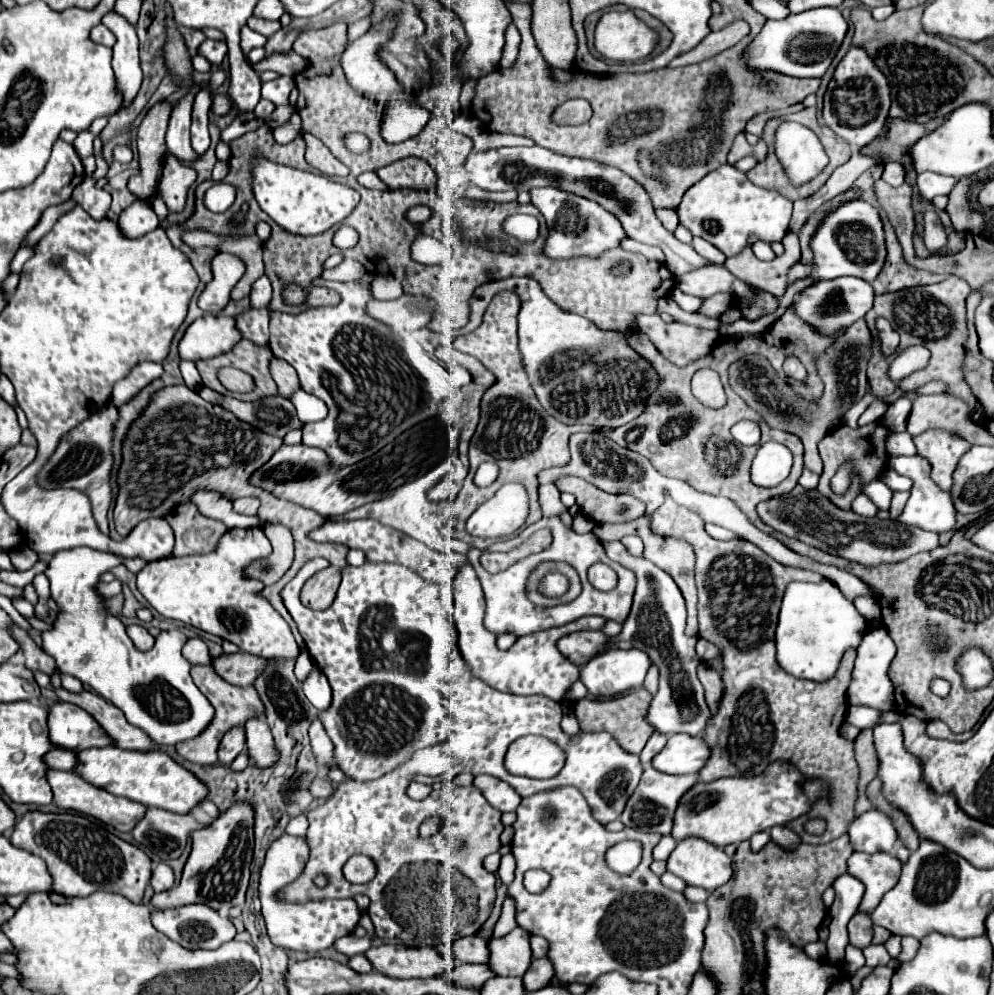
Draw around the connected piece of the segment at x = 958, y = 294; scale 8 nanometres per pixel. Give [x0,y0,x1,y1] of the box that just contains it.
[865,276,976,406]

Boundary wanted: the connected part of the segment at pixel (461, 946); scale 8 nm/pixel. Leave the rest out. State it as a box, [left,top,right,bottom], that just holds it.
[454,934,490,964]

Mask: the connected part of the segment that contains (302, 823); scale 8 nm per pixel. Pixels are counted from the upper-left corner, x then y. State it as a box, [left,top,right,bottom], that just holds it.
[286,814,308,836]

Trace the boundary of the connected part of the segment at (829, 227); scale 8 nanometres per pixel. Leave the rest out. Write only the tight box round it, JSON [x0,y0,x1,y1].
[788,200,886,282]

